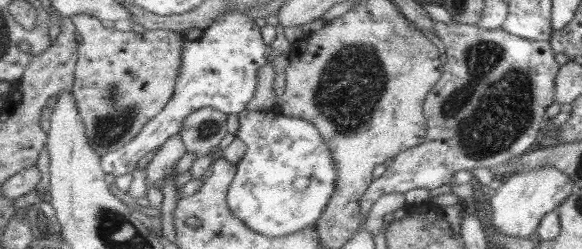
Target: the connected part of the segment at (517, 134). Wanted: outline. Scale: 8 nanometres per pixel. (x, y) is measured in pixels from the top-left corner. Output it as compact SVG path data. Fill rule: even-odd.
M436 21L433 32L446 47L446 63L442 67L442 75L423 103L424 118L427 120L424 141L394 156L386 171L374 179L370 189L361 197L362 220L369 216L372 205L384 194L404 194L416 188L436 189L454 183L454 176L462 169L504 167L510 157L519 158L526 154L534 145L538 131L544 127L546 108L554 102L555 77L561 65L554 59L555 53L548 41L532 41L509 34L501 27L487 30L459 21Z

